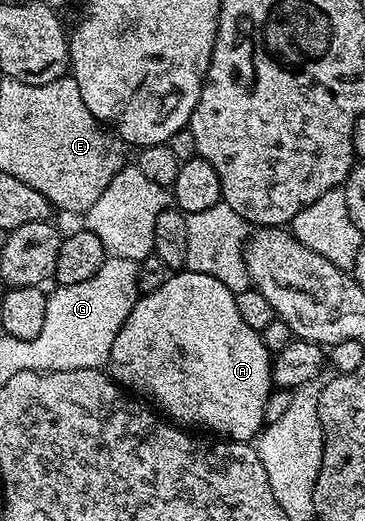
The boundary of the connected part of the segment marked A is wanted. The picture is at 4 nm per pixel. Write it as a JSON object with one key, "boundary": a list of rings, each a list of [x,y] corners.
{"boundary":[[[180,269],[175,273],[169,274],[168,280],[158,289],[141,294],[139,298],[137,298],[134,309],[130,313],[130,317],[126,317],[122,329],[118,329],[118,333],[114,337],[112,358],[110,360],[110,368],[112,367],[110,375],[115,382],[120,384],[121,388],[127,389],[129,392],[137,391],[137,393],[132,392],[137,396],[145,395],[145,397],[140,397],[147,400],[153,408],[163,412],[173,424],[183,425],[188,429],[200,429],[196,427],[205,427],[208,431],[217,431],[217,433],[220,434],[217,436],[223,437],[225,440],[234,443],[246,443],[255,440],[260,432],[264,430],[266,426],[264,421],[266,401],[270,397],[272,390],[274,390],[272,381],[273,356],[270,354],[270,351],[268,355],[268,347],[260,339],[263,339],[261,332],[250,329],[250,325],[246,325],[246,321],[242,321],[242,317],[238,313],[235,294],[229,287],[222,285],[222,281],[218,281],[206,273]]]}

